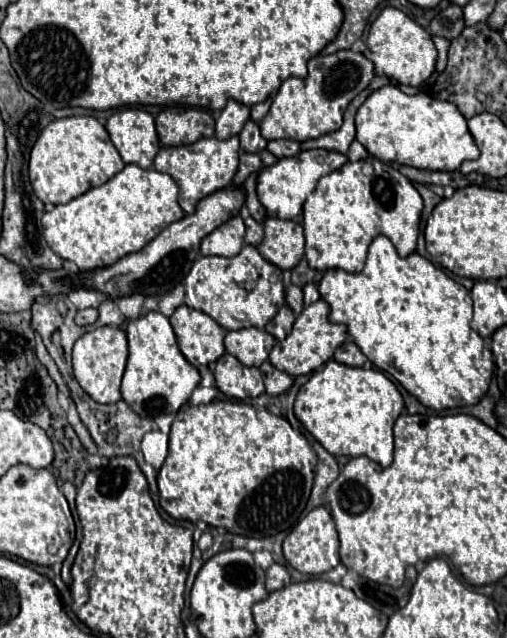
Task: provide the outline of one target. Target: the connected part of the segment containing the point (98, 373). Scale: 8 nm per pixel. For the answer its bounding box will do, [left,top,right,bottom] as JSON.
[73,327,127,403]

